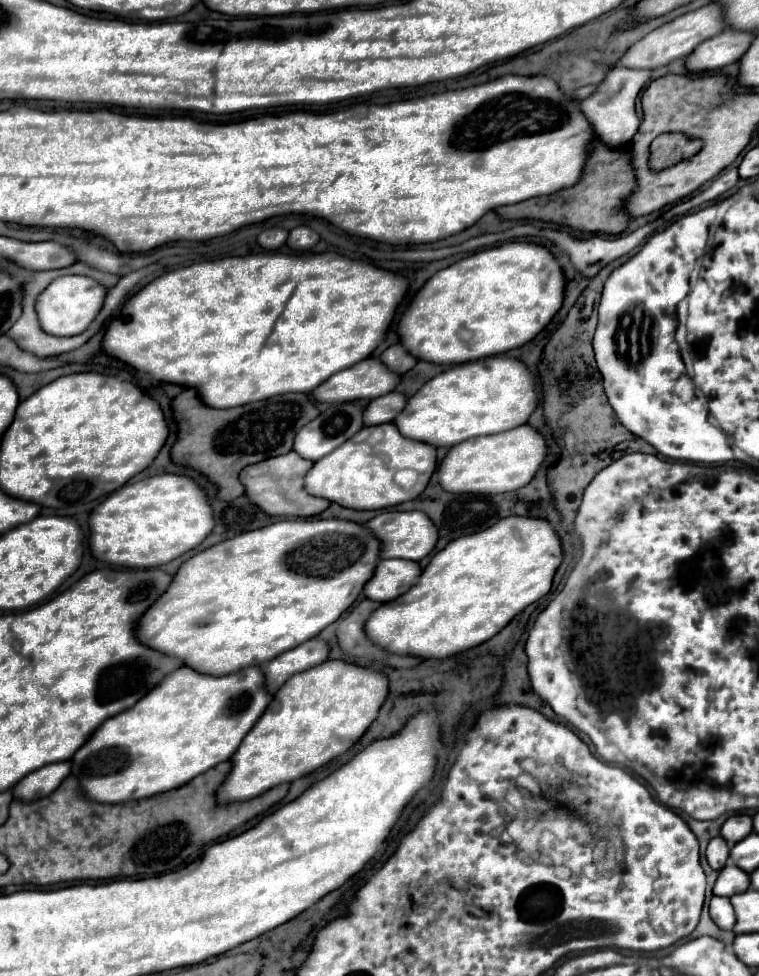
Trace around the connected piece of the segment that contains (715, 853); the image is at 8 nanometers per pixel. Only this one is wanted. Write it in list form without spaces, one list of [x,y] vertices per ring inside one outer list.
[[[716,836],[710,840],[708,848],[706,848],[706,860],[710,864],[712,870],[722,870],[728,864],[728,856],[730,856],[730,848],[726,844],[724,838]]]

